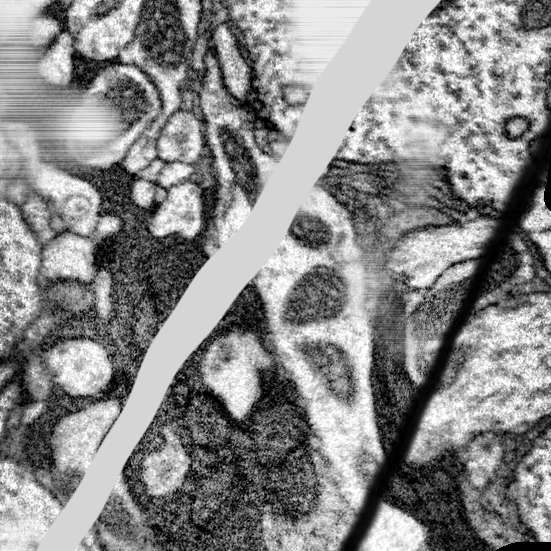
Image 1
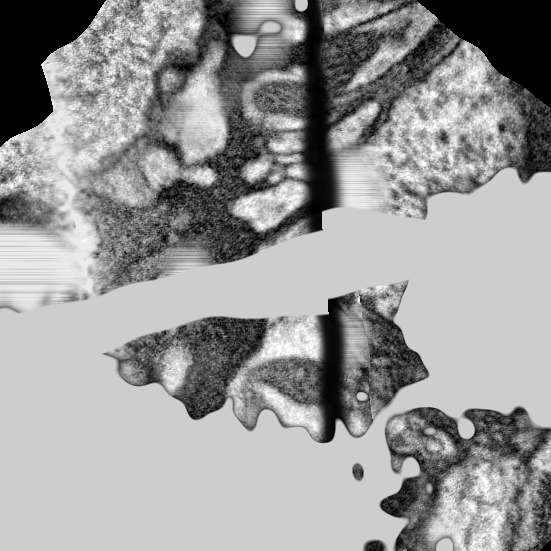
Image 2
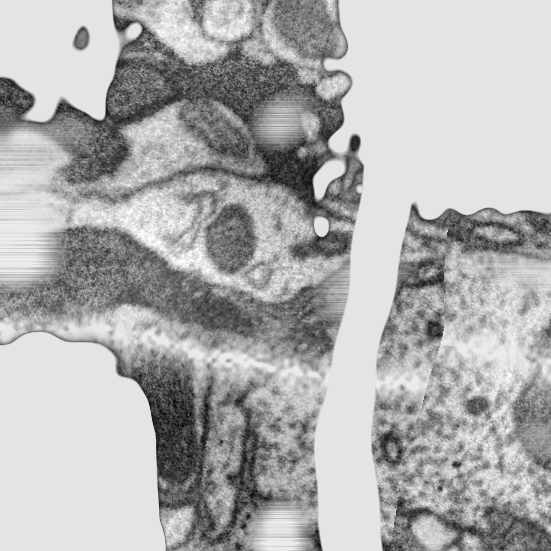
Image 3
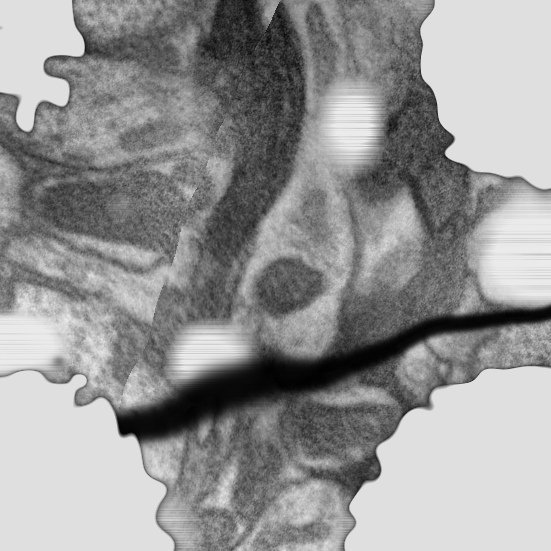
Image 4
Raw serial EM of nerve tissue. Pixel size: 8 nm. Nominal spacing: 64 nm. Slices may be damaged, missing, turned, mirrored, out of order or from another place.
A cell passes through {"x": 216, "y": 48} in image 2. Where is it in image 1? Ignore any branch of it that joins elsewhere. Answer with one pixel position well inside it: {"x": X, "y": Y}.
{"x": 76, "y": 201}

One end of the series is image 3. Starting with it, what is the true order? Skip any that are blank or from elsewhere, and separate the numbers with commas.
3, 4, 1, 2

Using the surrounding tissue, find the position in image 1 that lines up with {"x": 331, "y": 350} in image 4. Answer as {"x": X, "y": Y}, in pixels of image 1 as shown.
{"x": 209, "y": 234}

